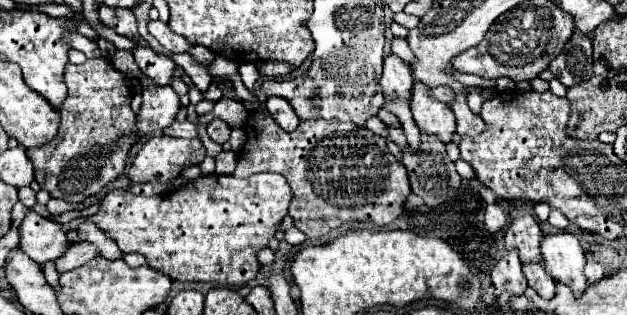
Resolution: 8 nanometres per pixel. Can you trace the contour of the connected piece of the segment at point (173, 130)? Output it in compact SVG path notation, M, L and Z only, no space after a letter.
M190 120L184 122L174 122L172 126L164 128L166 136L176 136L176 138L198 138L198 128Z

